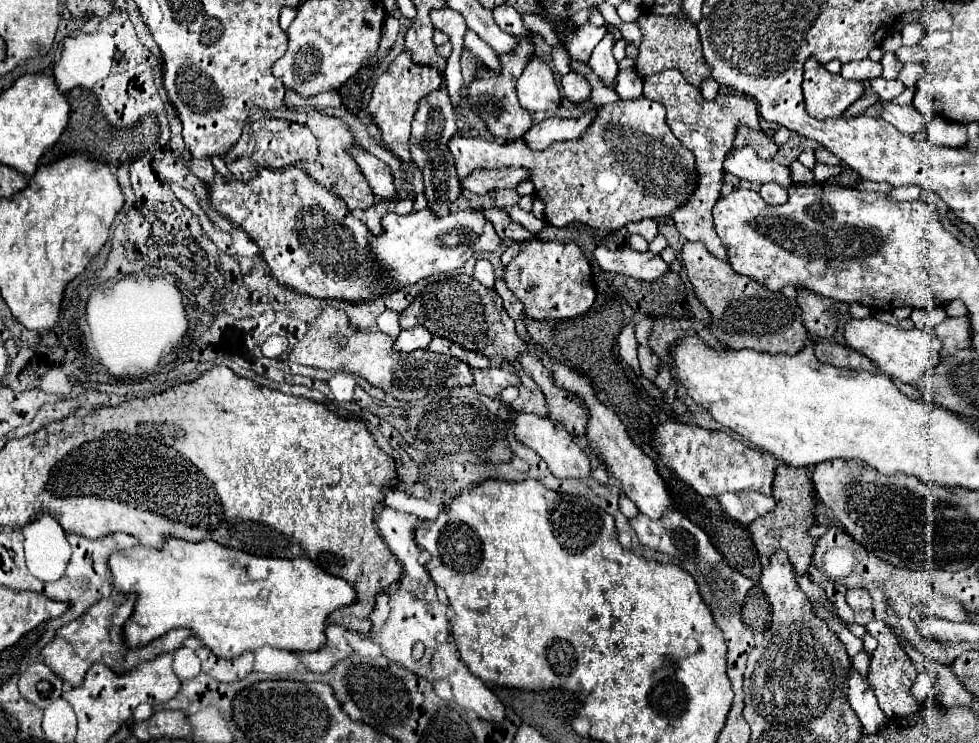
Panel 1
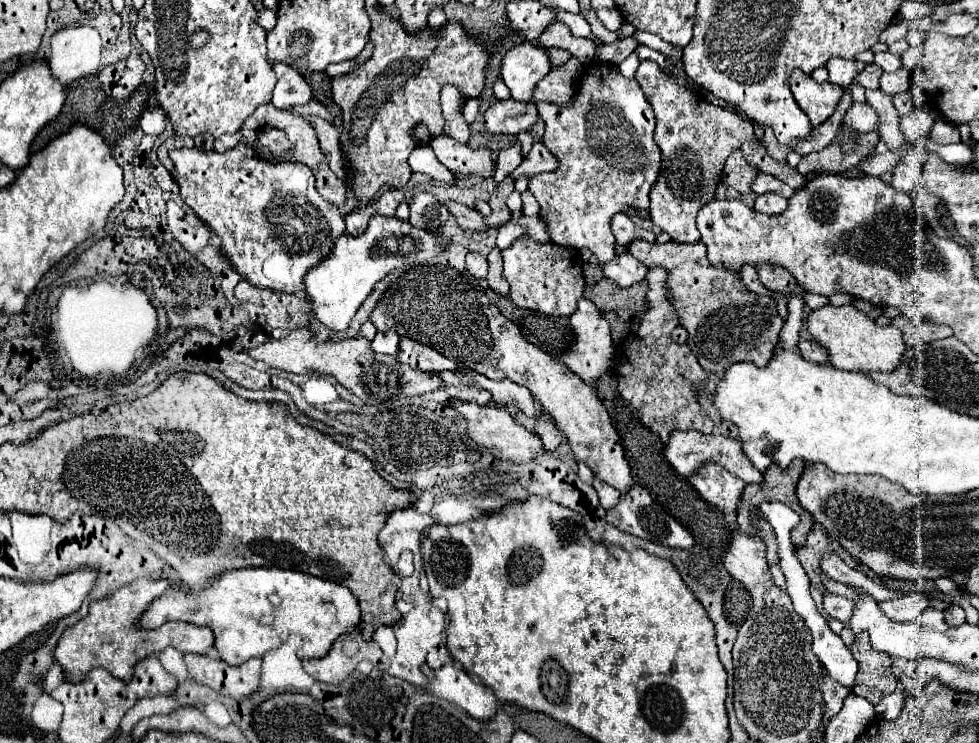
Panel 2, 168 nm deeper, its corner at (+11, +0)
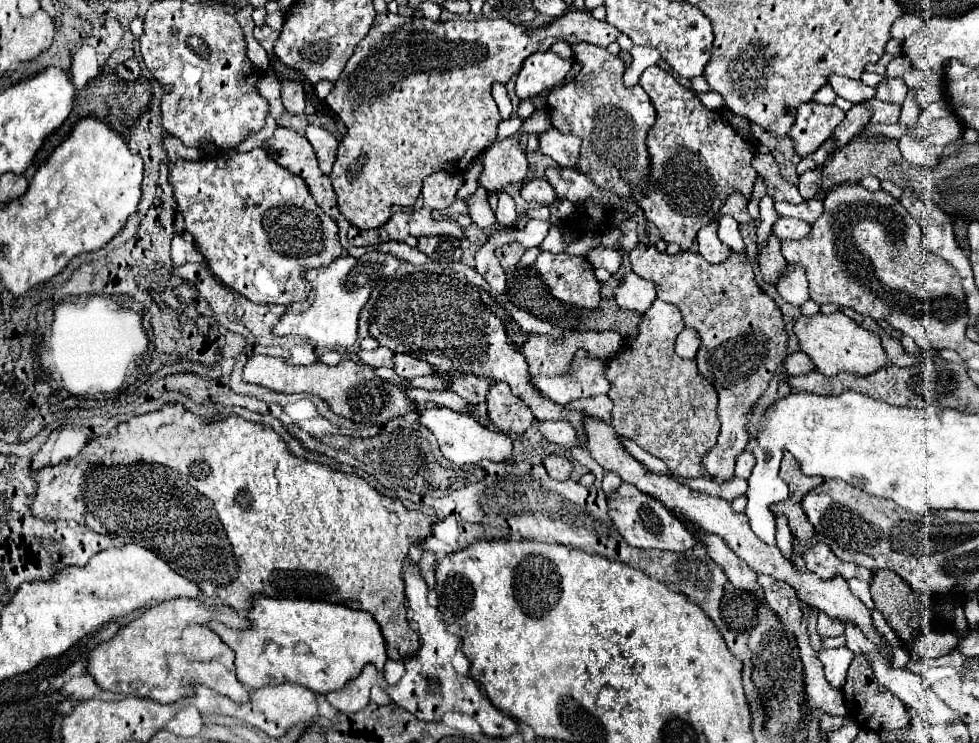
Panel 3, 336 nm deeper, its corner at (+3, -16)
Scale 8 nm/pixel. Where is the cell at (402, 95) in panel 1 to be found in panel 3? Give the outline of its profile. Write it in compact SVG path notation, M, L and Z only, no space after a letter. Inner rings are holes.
M578 10L536 28L514 24L506 18L432 22L428 18L406 18L400 14L378 12L370 32L348 60L334 90L326 96L330 108L348 128L330 174L340 212L360 230L378 228L390 218L392 204L404 208L414 206L426 176L438 170L462 176L470 162L492 146L496 138L500 116L492 98L494 82L508 82L530 54L546 52L558 40L568 44L588 42L606 48L618 38L618 34L620 32L608 22L600 22L592 18L592 14L582 14Z

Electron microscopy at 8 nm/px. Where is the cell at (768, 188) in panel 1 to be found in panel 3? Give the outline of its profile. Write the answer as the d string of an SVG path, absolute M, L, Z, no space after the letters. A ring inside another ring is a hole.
M778 218L772 226L772 234L778 236L780 240L782 238L788 238L788 240L800 240L804 238L806 234L810 232L810 224L802 222L802 220L794 220L794 218Z

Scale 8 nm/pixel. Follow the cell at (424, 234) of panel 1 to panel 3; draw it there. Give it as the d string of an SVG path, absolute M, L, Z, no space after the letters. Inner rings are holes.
M372 250L360 258L354 256L338 256L328 266L306 272L306 280L310 282L310 294L304 302L288 306L284 316L274 328L276 336L300 336L308 340L314 348L352 348L358 340L358 318L368 302L372 290L378 282L394 274L404 264L398 256L390 252Z

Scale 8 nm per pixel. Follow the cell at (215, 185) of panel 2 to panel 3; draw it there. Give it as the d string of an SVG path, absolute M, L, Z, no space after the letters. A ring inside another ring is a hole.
M262 148L244 154L236 150L220 150L198 162L178 160L170 168L170 184L174 188L176 210L184 216L184 230L194 238L210 270L226 286L252 302L290 306L304 300L304 270L326 266L344 252L338 238L338 224L314 202L306 182L286 168L280 168Z

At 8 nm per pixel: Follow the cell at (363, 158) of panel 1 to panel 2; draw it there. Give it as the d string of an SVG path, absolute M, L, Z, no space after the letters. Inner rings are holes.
M308 116L306 120L316 130L322 154L326 156L332 172L338 178L344 178L348 172L346 172L346 162L344 162L344 156L342 156L342 150L340 150L340 142L338 142L338 130L330 122L326 122L324 118L318 118L318 116Z

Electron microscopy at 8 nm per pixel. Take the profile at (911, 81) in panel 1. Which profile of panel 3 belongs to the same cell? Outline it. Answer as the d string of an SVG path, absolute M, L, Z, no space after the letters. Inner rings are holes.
M878 98L868 100L868 104L870 104L870 106L872 106L872 110L874 110L874 114L872 114L872 120L874 120L874 122L896 124L896 122L900 120L900 110L902 110L902 106L900 106L900 104L880 102Z

